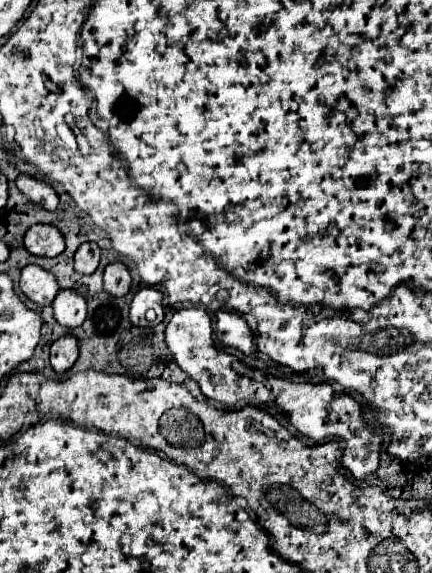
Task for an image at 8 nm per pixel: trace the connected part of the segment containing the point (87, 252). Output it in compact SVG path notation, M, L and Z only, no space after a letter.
M86 242L76 250L74 256L74 270L76 272L84 272L84 274L92 274L98 268L100 262L100 248L96 242Z

